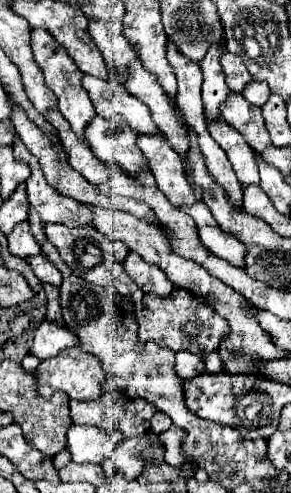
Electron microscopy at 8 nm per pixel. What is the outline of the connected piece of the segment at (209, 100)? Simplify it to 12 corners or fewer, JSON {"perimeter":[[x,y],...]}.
{"perimeter":[[211,46],[201,62],[203,104],[211,120],[221,118],[229,96],[219,64],[221,48]]}

